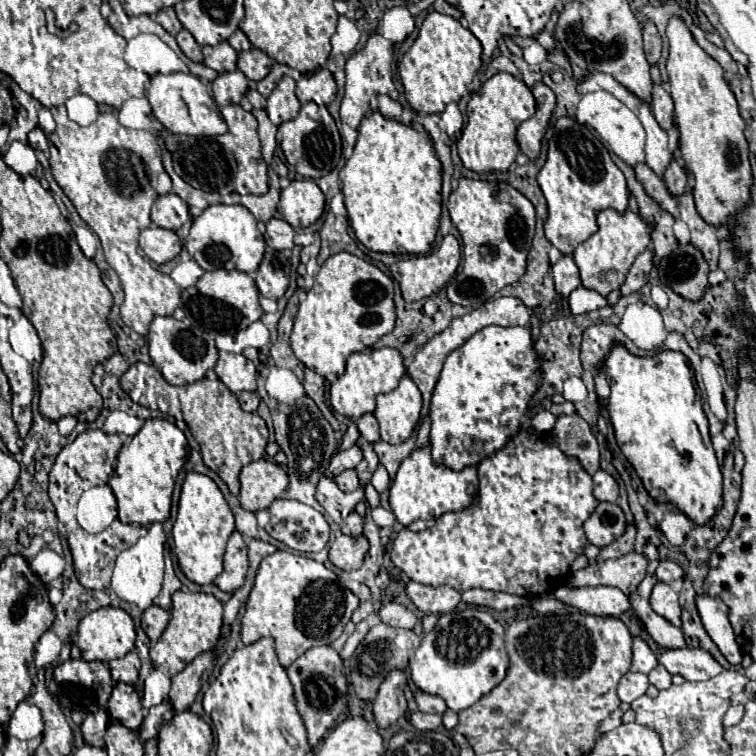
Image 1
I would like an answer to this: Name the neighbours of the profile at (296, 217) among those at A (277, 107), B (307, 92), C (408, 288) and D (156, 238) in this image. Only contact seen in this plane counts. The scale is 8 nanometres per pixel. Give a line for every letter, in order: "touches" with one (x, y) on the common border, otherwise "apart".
A: apart
B: apart
C: apart
D: apart

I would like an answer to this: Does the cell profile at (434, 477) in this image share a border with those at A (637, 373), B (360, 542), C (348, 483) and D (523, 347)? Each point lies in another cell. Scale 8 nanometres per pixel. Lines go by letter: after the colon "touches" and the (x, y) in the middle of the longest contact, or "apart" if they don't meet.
A: apart
B: apart
C: apart
D: touches (444, 465)

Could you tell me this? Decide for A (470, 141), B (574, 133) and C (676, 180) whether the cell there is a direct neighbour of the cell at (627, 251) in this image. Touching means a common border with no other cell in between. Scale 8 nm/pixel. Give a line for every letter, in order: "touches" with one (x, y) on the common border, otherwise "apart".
A: apart
B: touches (596, 223)
C: apart

